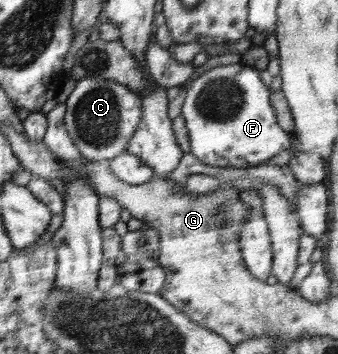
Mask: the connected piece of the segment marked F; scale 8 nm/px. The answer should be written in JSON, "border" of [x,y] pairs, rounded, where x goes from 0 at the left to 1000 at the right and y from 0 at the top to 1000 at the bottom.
{"border":[[[704,175],[607,201],[559,237],[536,328],[562,379],[562,432],[592,458],[657,475],[734,475],[852,424],[858,381],[828,362],[817,339],[814,311],[802,294],[802,260],[778,237],[769,206],[772,201],[757,201],[751,189],[719,186]]]}

